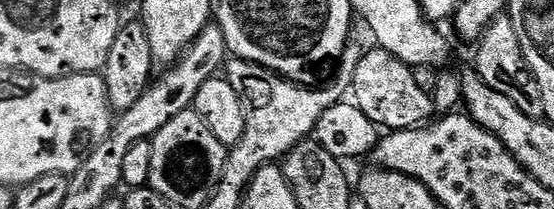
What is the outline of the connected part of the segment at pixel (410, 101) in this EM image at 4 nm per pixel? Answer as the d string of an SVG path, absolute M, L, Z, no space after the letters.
M377 47L367 48L356 65L352 101L382 131L417 129L425 126L435 114L433 96L416 83L413 68L396 59L396 55Z

